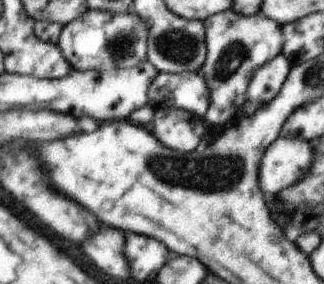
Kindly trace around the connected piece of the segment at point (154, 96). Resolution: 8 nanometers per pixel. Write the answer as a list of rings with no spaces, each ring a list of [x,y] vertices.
[[[158,73],[147,91],[146,104],[155,109],[181,108],[203,116],[210,108],[210,89],[201,73]]]

